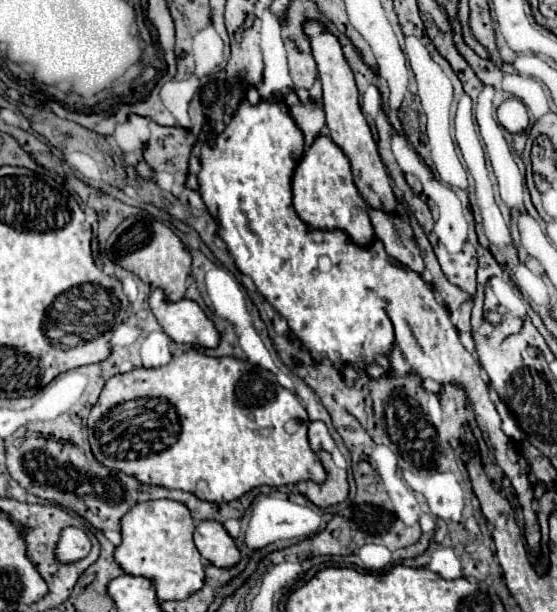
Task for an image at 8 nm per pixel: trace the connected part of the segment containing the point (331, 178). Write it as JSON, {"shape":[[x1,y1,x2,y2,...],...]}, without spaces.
{"shape":[[319,136,297,164,293,176,293,208,307,226,317,230,341,230,361,248,371,246,375,240,367,212,369,206,353,184,349,160,329,136]]}

